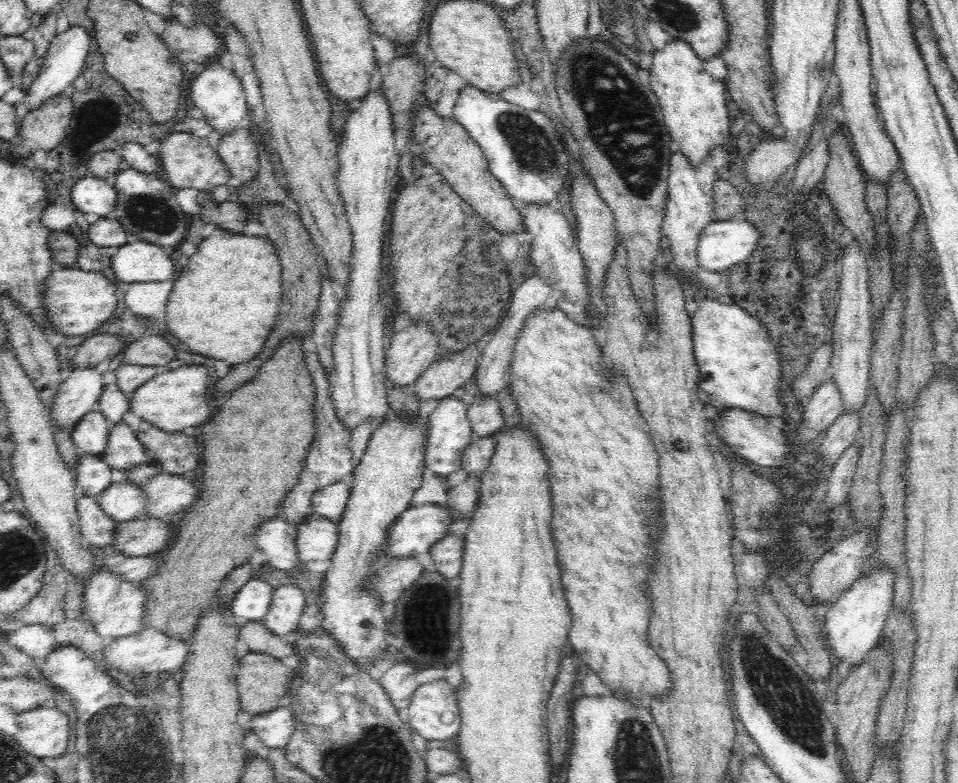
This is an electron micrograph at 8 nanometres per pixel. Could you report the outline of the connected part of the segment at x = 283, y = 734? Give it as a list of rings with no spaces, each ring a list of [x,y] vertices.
[[[288,706],[264,710],[264,712],[254,715],[248,731],[254,732],[267,748],[284,749],[286,742],[292,736],[292,730],[295,728],[291,714],[292,711]]]

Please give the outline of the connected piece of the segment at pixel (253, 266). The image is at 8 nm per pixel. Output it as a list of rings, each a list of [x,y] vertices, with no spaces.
[[[236,200],[202,203],[198,215],[204,223],[214,224],[218,228],[196,246],[196,252],[188,258],[188,264],[174,277],[165,306],[166,326],[172,330],[176,340],[184,342],[196,354],[204,354],[212,360],[222,360],[230,365],[254,361],[276,324],[280,308],[282,281],[276,249],[267,236],[247,237],[241,233],[251,218]]]

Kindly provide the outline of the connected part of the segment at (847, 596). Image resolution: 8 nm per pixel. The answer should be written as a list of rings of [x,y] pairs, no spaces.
[[[882,565],[878,570],[872,571],[867,577],[860,577],[855,583],[840,597],[829,606],[825,615],[825,631],[827,650],[832,650],[832,654],[838,658],[839,670],[849,673],[857,669],[865,659],[865,656],[879,646],[879,638],[884,628],[886,616],[892,607],[892,580],[894,573]]]

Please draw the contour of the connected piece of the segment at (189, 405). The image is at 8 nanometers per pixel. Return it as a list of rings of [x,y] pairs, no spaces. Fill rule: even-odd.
[[[186,364],[153,376],[138,386],[128,396],[128,412],[163,432],[178,432],[188,427],[198,427],[210,418],[210,382],[208,370],[204,366]]]

